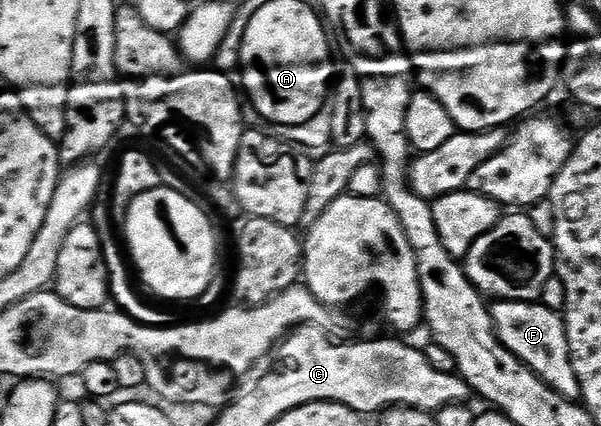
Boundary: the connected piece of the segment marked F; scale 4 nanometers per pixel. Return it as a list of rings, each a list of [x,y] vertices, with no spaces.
[[[502,300],[491,305],[490,311],[492,313],[492,324],[496,327],[496,339],[502,342],[502,346],[506,348],[510,352],[510,354],[519,358],[523,364],[526,365],[527,368],[534,373],[534,375],[539,378],[542,382],[546,382],[551,386],[555,392],[558,394],[565,396],[568,400],[580,400],[580,387],[578,386],[578,378],[574,374],[574,366],[570,362],[570,346],[568,345],[568,339],[566,338],[566,330],[564,329],[564,318],[563,315],[559,312],[555,312],[554,310],[550,310],[546,307],[545,304],[541,304],[539,302],[525,302],[522,300]]]

